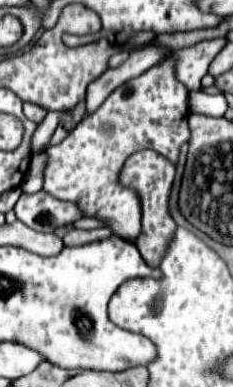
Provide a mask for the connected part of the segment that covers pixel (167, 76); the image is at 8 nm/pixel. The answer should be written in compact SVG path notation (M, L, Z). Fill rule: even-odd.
M169 58L141 76L125 82L109 94L109 98L91 114L87 114L77 128L57 146L45 150L47 164L43 170L43 190L57 200L77 202L85 216L97 216L109 222L113 234L135 240L141 232L141 200L135 190L119 182L119 172L125 160L139 148L151 148L169 162L179 162L179 150L189 142L189 90L179 82L175 72L175 58ZM135 126L141 126L133 134Z

